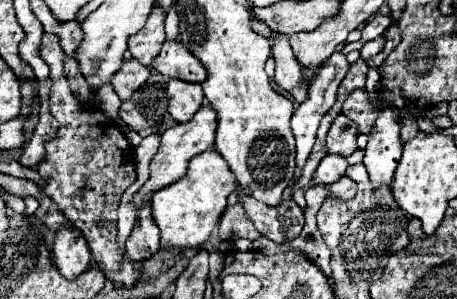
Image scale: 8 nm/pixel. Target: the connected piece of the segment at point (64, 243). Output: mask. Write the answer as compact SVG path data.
M65 227L57 231L53 253L59 273L69 281L75 281L91 265L91 253L87 249L87 241L83 241L83 235L79 235L77 229Z

